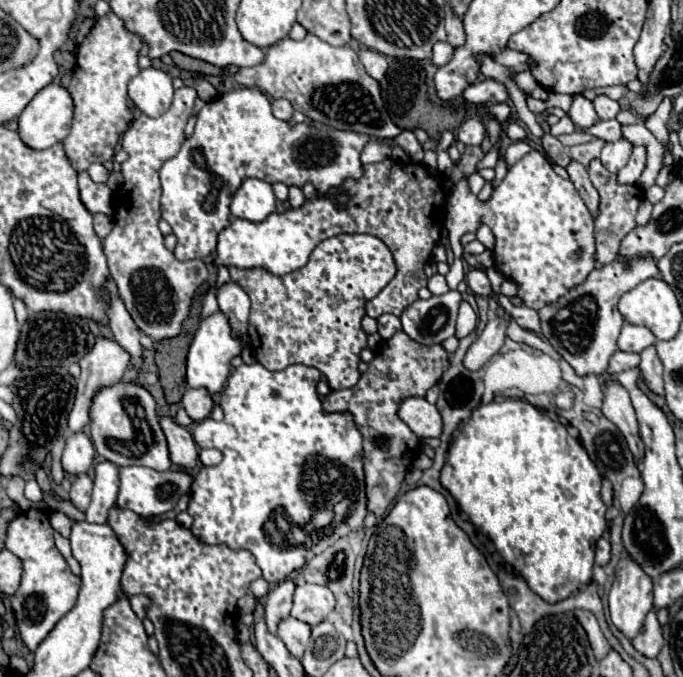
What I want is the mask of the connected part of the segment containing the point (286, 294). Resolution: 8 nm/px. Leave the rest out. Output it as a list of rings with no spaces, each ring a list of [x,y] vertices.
[[[340,234],[328,238],[314,248],[306,266],[284,276],[268,274],[264,268],[230,268],[232,282],[236,282],[252,300],[248,334],[252,338],[250,348],[256,360],[268,370],[284,370],[290,364],[314,366],[324,378],[328,378],[332,390],[352,388],[358,382],[360,350],[366,348],[368,338],[360,326],[360,320],[366,314],[364,306],[392,280],[392,274],[396,274],[392,252],[384,246],[384,242],[370,234]]]

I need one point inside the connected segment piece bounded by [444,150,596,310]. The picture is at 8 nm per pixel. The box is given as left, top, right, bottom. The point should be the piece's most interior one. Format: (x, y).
(544, 240)

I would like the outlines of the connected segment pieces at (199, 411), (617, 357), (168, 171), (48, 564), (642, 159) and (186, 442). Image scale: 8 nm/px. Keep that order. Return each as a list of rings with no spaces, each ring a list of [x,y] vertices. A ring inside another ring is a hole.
[[[188,388],[186,394],[184,394],[184,398],[182,398],[182,404],[186,408],[186,414],[194,422],[202,422],[212,412],[214,400],[212,400],[212,396],[208,396],[206,390],[192,390],[192,388]]]
[[[616,352],[610,360],[610,366],[608,366],[608,372],[610,374],[618,374],[618,372],[624,372],[624,370],[632,370],[632,368],[638,368],[640,364],[640,356],[638,354],[632,354],[632,352]]]
[[[242,88],[230,90],[220,94],[216,100],[204,104],[198,114],[194,136],[188,138],[180,152],[164,162],[160,170],[160,184],[162,184],[162,218],[172,226],[178,246],[174,250],[178,260],[192,260],[192,258],[206,258],[216,248],[216,234],[230,224],[230,202],[234,192],[246,178],[260,178],[268,184],[282,182],[286,186],[312,184],[318,196],[330,198],[336,206],[344,206],[348,202],[348,194],[342,190],[346,178],[358,180],[362,178],[362,162],[360,152],[372,138],[358,132],[336,130],[330,126],[320,126],[312,120],[290,124],[284,120],[274,118],[270,100],[258,88]]]
[[[40,510],[22,512],[10,522],[6,536],[6,548],[24,562],[24,576],[18,592],[12,596],[12,608],[16,614],[20,638],[30,648],[30,652],[34,652],[38,644],[48,636],[48,632],[56,626],[56,622],[66,612],[70,612],[70,608],[74,608],[80,590],[80,576],[74,576],[70,572],[64,556],[54,546],[54,530],[46,518],[48,514]]]
[[[634,146],[634,152],[632,152],[628,164],[616,174],[618,184],[636,184],[644,166],[646,166],[646,148],[644,146]]]
[[[160,416],[160,426],[168,440],[168,452],[170,452],[172,464],[184,466],[184,470],[192,470],[198,462],[198,446],[192,434],[168,416]]]

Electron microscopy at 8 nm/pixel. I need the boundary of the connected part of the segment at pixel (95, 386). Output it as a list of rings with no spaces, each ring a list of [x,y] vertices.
[[[98,338],[94,348],[80,360],[80,368],[82,368],[82,374],[78,378],[78,390],[76,390],[76,402],[74,402],[74,408],[68,416],[68,430],[70,432],[82,432],[86,428],[86,424],[90,422],[90,406],[92,406],[92,398],[98,394],[98,390],[102,388],[108,388],[108,386],[114,386],[120,382],[126,366],[128,366],[130,358],[128,358],[128,352],[124,348],[118,346],[118,342],[114,340],[106,340],[106,338]]]

